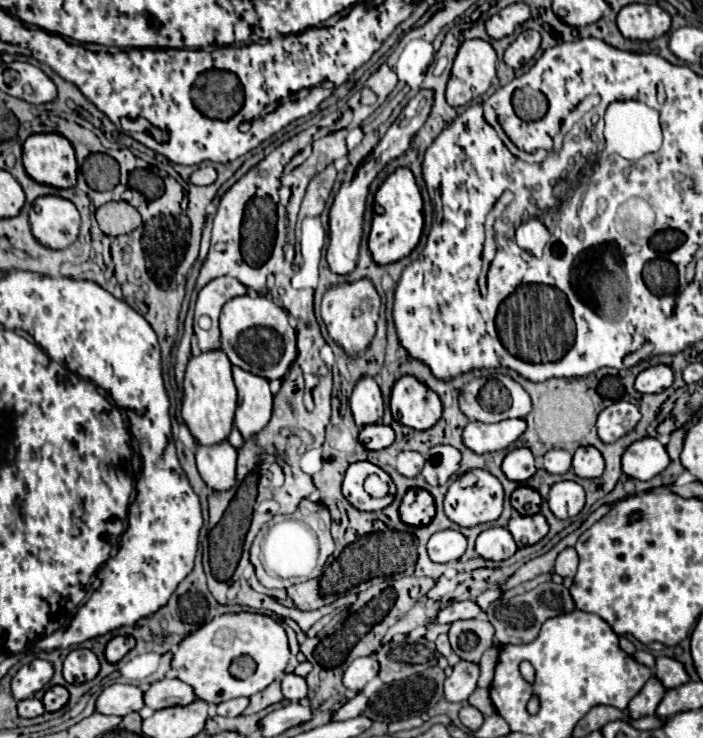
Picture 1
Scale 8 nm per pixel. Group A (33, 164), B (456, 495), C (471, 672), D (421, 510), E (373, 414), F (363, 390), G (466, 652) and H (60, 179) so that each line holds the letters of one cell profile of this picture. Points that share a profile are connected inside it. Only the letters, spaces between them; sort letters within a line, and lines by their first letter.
A H
B
C
D
E F
G

